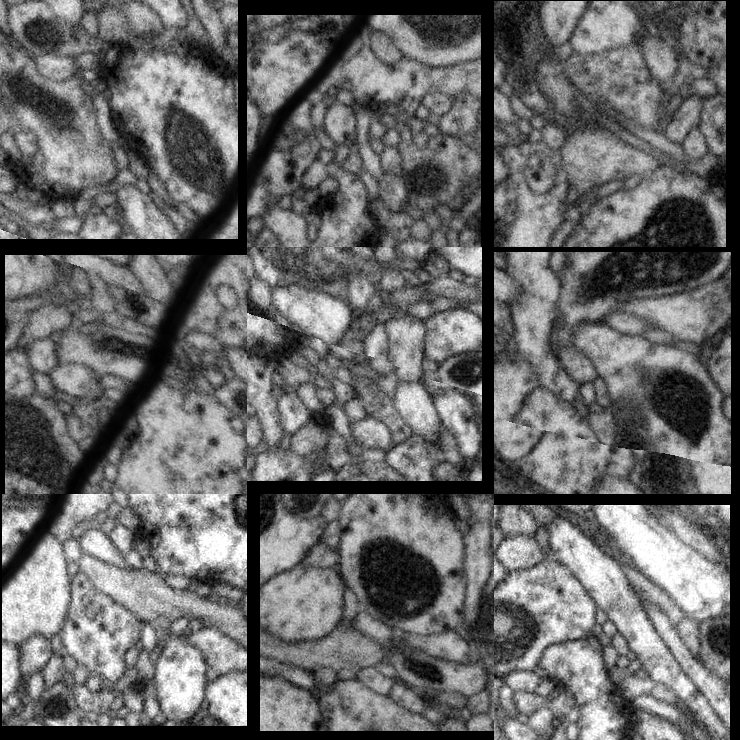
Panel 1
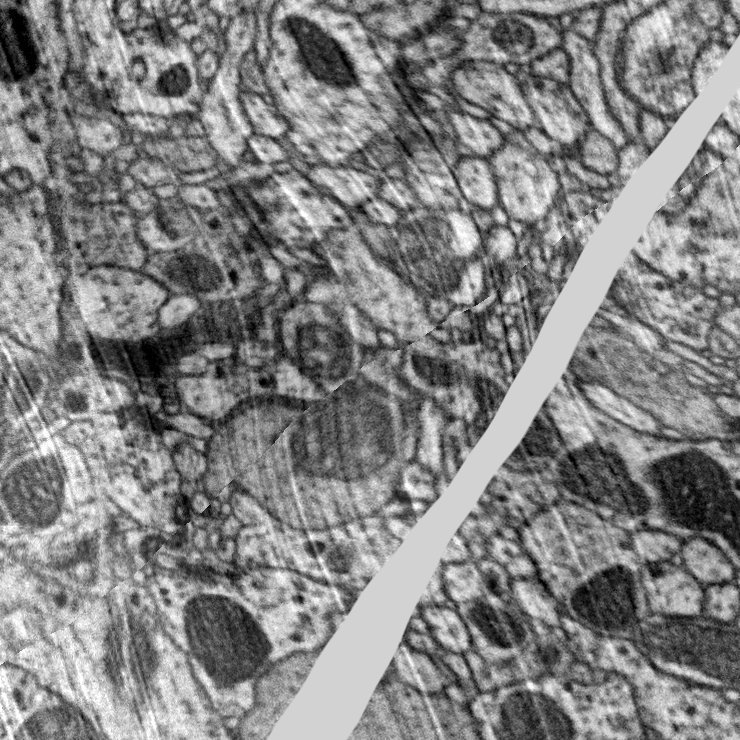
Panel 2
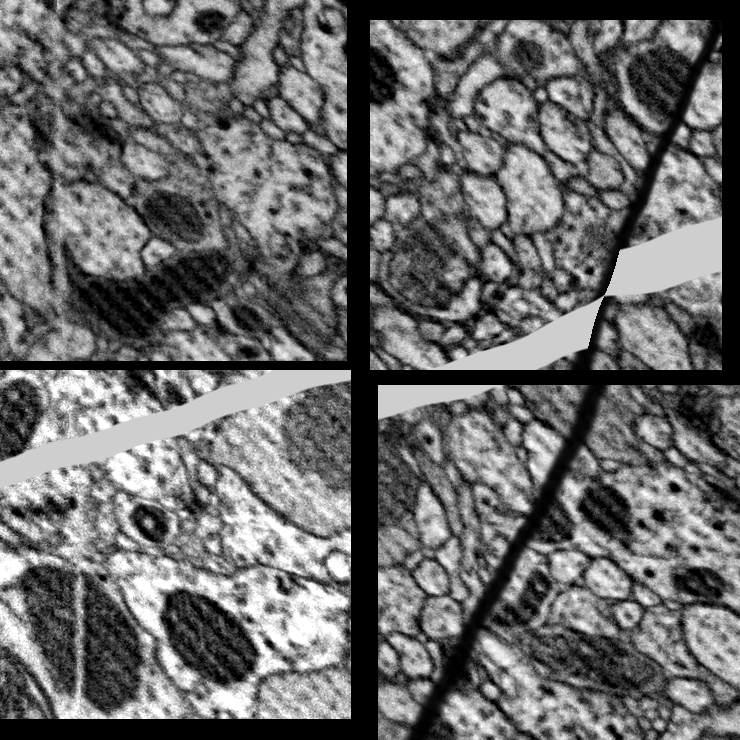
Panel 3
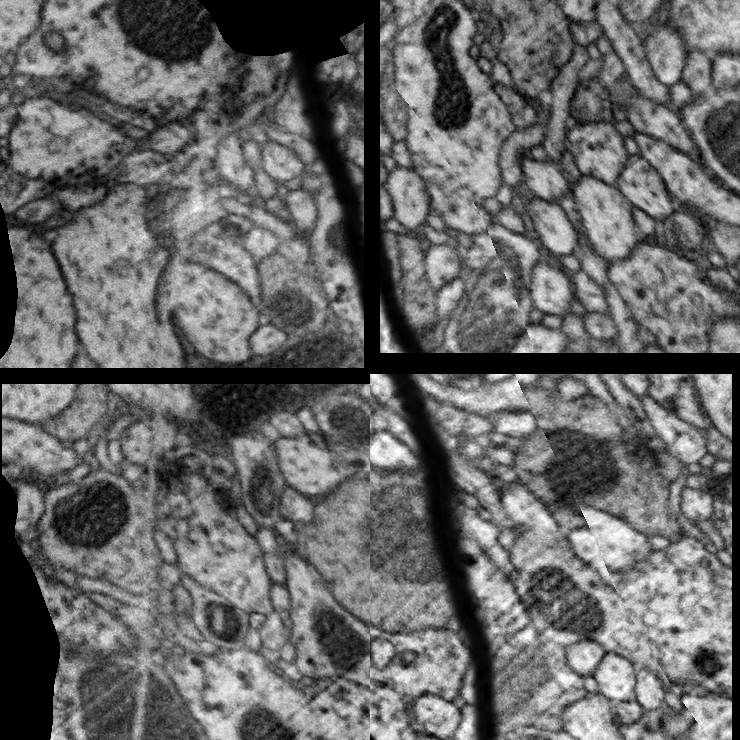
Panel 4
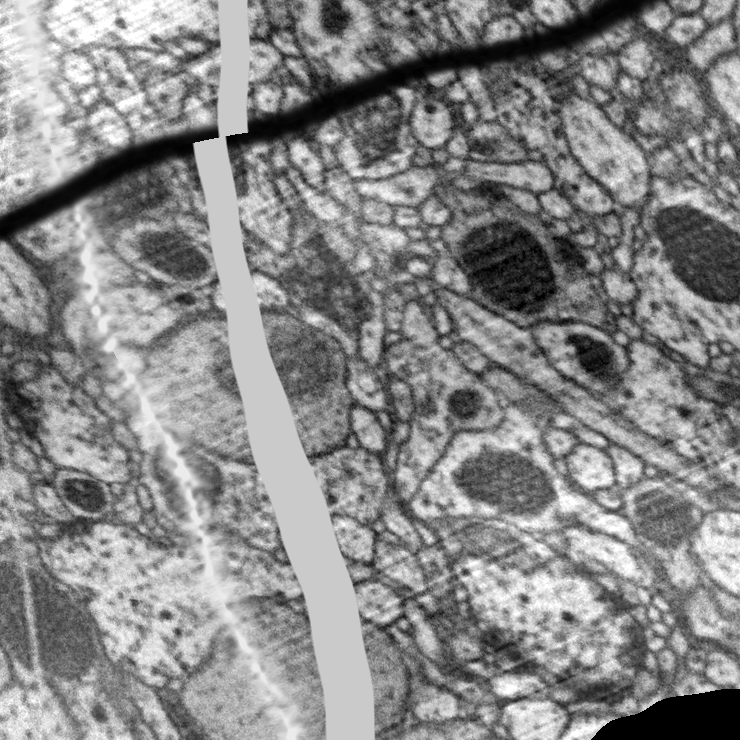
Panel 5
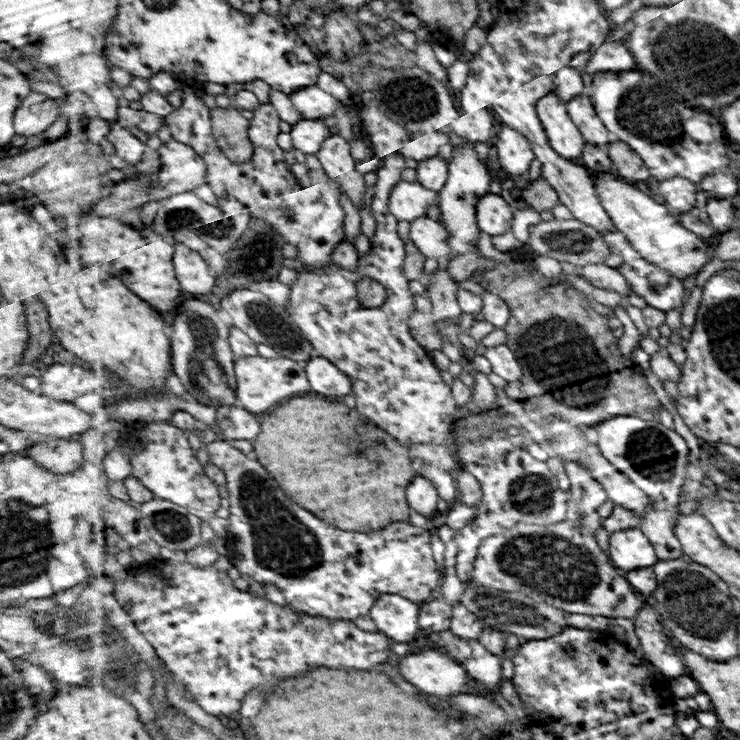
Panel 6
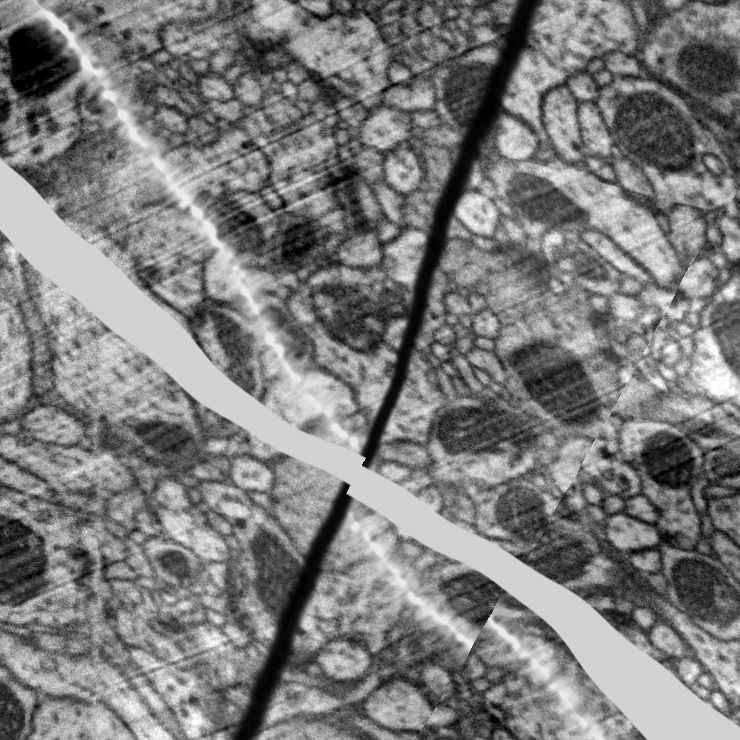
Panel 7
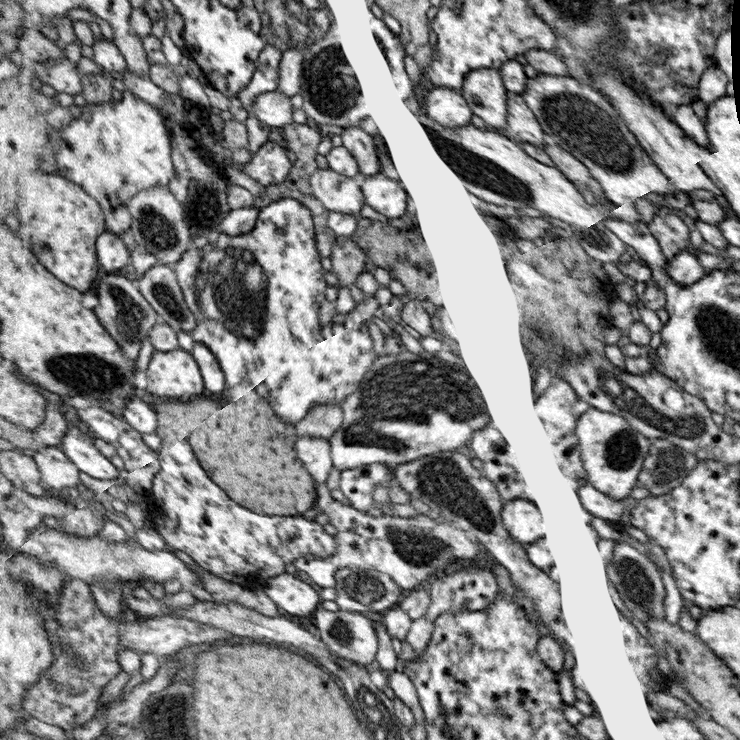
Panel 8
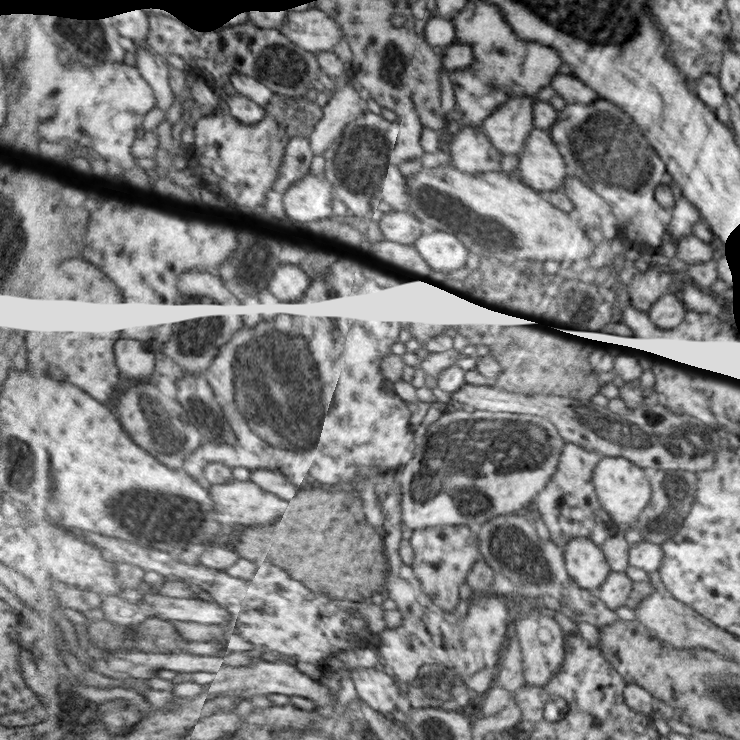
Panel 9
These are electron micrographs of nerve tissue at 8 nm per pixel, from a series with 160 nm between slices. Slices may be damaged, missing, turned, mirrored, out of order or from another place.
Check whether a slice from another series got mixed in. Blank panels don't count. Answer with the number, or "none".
1

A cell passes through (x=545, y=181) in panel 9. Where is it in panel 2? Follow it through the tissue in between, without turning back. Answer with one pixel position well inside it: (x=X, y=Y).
(x=563, y=117)

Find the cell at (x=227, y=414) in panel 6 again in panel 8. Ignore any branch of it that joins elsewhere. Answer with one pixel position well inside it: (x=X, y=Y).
(x=139, y=415)

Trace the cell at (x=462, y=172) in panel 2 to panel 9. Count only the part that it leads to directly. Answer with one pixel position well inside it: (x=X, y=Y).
(x=472, y=152)

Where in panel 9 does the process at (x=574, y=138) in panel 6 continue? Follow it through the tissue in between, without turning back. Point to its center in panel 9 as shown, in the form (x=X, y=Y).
(x=508, y=128)

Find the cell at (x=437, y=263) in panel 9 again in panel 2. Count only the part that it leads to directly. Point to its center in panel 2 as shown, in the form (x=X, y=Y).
(x=501, y=244)

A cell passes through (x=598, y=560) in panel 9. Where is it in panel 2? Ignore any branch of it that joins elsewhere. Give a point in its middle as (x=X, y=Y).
(x=703, y=559)

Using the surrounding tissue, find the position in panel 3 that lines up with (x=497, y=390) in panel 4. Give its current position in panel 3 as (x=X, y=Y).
(x=467, y=305)

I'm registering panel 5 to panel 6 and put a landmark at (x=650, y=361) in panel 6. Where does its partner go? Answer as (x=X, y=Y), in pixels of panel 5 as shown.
(x=599, y=268)

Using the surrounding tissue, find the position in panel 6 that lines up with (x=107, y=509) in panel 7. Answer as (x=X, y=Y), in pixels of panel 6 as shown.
(x=107, y=471)

